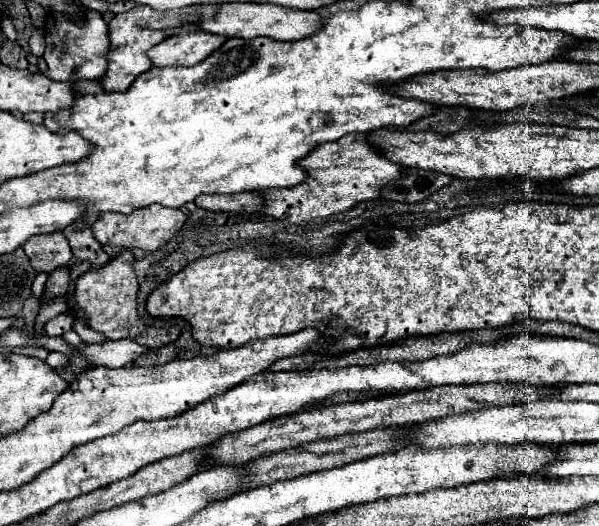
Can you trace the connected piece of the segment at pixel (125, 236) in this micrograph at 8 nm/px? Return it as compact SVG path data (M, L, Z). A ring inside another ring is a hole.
M151 205L145 209L137 209L131 215L123 215L123 213L101 213L99 219L93 223L93 233L95 239L101 245L117 245L117 247L125 247L125 249L149 249L155 251L161 245L165 245L185 223L185 213L181 209L169 209L169 207L159 207L159 205Z

